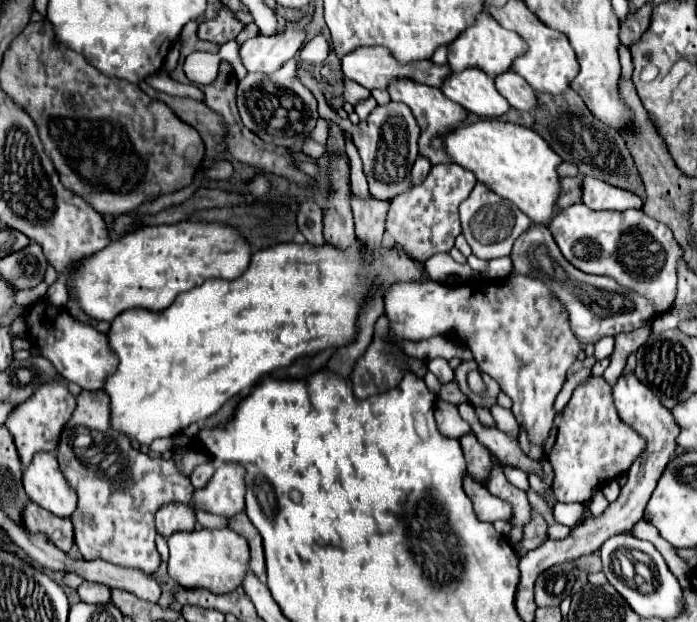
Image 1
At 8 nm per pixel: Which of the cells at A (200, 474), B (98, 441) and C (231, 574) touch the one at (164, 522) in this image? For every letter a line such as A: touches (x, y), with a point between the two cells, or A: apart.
A: apart
B: touches (164, 505)
C: touches (178, 531)

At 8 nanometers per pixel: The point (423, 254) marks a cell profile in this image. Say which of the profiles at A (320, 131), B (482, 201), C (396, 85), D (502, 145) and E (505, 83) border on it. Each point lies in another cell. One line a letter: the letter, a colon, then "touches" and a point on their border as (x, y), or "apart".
A: apart
B: touches (459, 206)
C: touches (442, 162)
D: touches (466, 169)
E: apart

